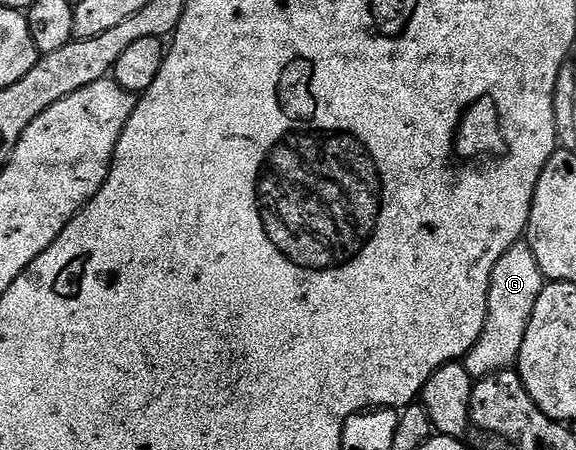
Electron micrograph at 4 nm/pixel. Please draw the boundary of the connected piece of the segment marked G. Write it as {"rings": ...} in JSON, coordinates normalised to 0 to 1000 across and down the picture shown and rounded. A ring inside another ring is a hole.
{"rings":[[[911,536],[892,540],[882,562],[875,562],[875,571],[861,580],[847,642],[847,696],[840,731],[806,800],[818,844],[833,844],[844,833],[877,824],[898,809],[903,767],[910,767],[910,731],[917,731],[924,684],[931,678],[931,660],[938,660],[943,636],[944,613],[938,589],[931,589],[931,571],[924,571],[924,553]]]}

